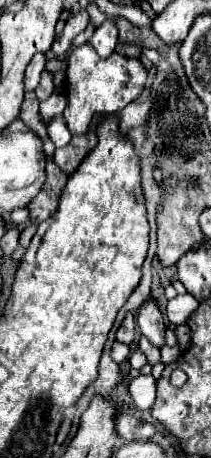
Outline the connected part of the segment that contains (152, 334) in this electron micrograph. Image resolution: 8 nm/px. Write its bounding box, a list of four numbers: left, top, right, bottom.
[137,298,165,348]

